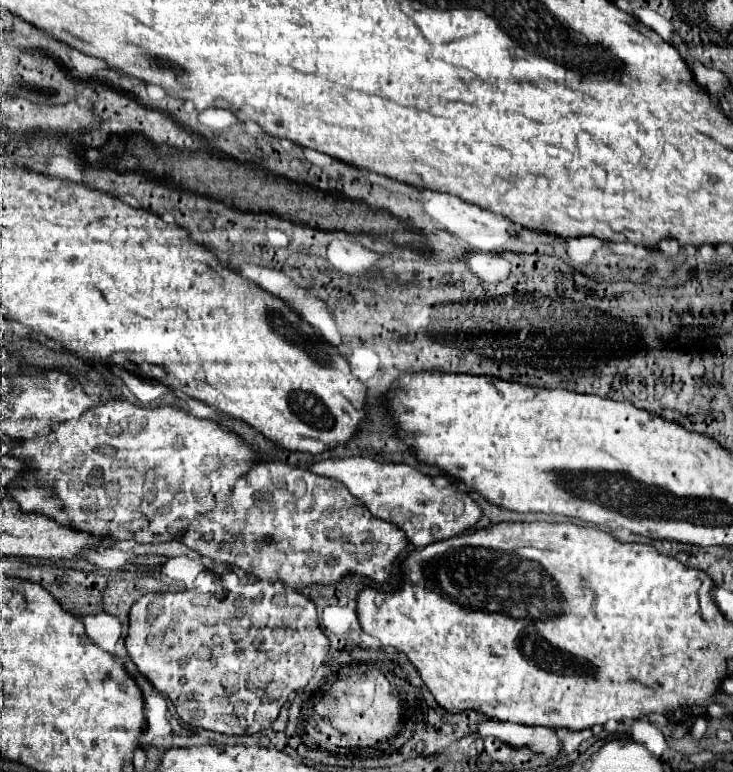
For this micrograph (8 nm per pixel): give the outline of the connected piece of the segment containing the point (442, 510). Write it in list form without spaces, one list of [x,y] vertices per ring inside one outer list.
[[[331,457],[309,463],[305,465],[305,469],[319,477],[333,479],[345,485],[349,493],[371,511],[373,517],[395,523],[415,547],[425,547],[429,543],[455,537],[475,525],[481,517],[479,505],[467,495],[467,491],[463,491],[463,487],[457,489],[449,485],[439,489],[433,485],[429,475],[423,475],[409,465],[379,463],[371,457]]]

